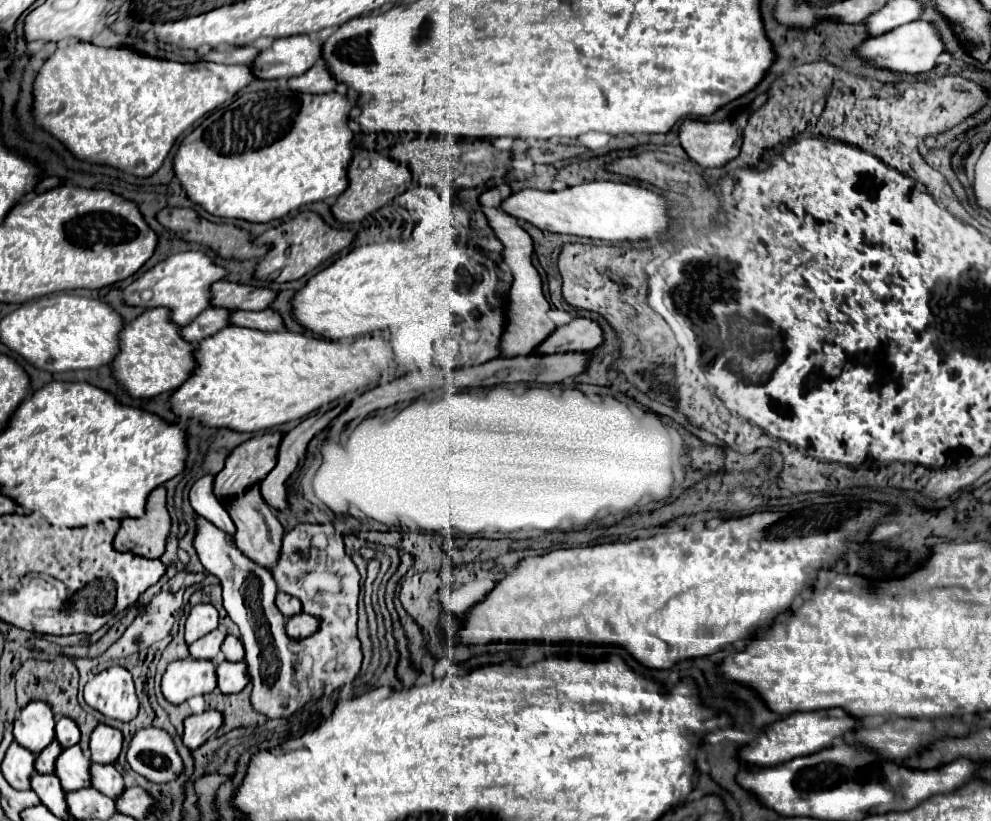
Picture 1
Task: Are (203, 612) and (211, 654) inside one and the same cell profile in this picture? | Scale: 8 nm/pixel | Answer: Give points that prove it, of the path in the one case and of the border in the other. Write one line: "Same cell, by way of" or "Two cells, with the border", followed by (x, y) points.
Two cells, with the border (189, 645), (196, 642), (196, 640), (203, 638), (204, 636), (206, 636), (206, 634), (212, 632), (212, 630), (217, 630), (221, 627)

